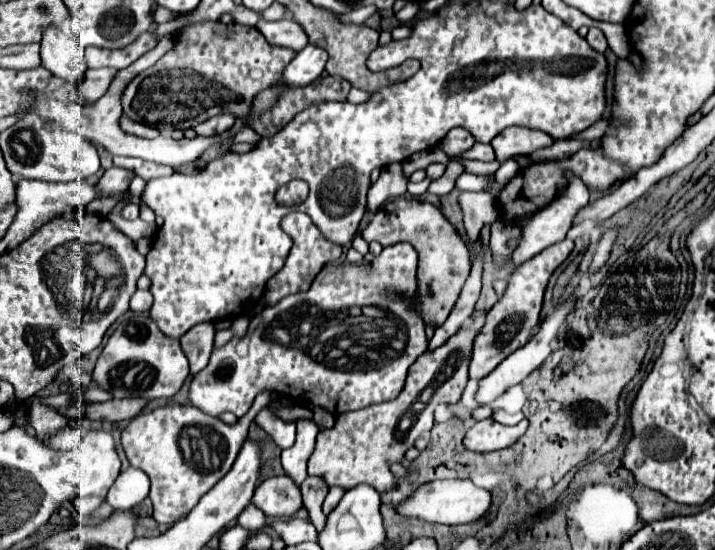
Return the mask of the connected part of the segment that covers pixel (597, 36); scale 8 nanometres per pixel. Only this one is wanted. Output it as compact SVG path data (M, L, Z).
M589 27L589 33L587 33L587 43L591 43L591 47L593 49L597 49L597 51L605 51L605 47L607 47L607 41L605 41L605 35L603 35L603 31L599 29L599 27Z

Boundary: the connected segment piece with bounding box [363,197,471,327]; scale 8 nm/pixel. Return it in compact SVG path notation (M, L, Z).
M393 199L387 201L371 223L363 229L363 239L367 243L379 241L381 245L393 245L407 241L415 245L419 253L419 267L417 267L417 291L415 291L415 303L411 305L413 311L417 311L427 325L443 325L449 313L453 311L459 293L465 285L465 279L469 277L471 261L465 247L465 241L461 233L445 219L439 207L427 201L419 199Z

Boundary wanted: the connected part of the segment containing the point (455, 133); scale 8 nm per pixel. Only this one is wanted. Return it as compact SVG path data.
M455 127L455 129L451 129L451 131L447 133L447 137L445 137L439 145L441 145L441 149L443 149L449 157L455 157L455 155L471 149L471 147L475 145L475 137L473 137L467 129Z

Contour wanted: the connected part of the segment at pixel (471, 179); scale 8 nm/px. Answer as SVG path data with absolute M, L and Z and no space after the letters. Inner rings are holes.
M461 173L455 179L455 187L461 191L491 191L495 199L499 199L505 185L497 183L495 179L489 179L487 175L473 175L473 173Z

